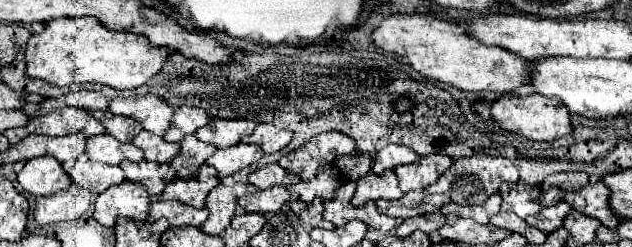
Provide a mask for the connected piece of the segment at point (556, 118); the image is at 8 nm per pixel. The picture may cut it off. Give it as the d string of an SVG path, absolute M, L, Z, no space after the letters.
M537 93L499 97L491 107L491 117L503 129L519 133L519 135L523 135L527 139L533 139L533 141L555 141L555 139L561 139L561 137L565 137L565 135L569 135L573 131L571 115L569 115L567 107L557 105L549 97L543 97L543 95L537 95Z

